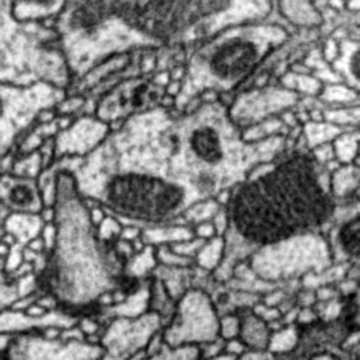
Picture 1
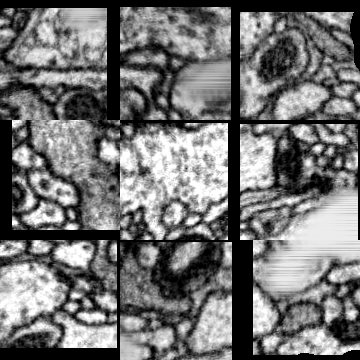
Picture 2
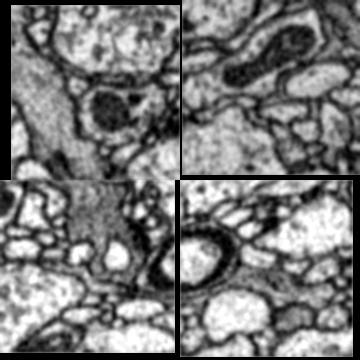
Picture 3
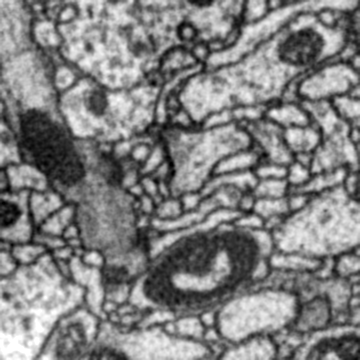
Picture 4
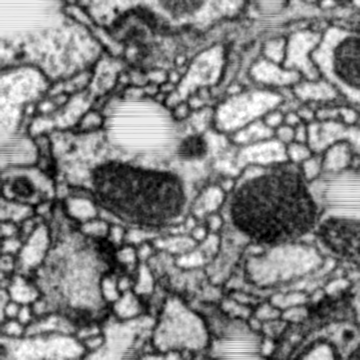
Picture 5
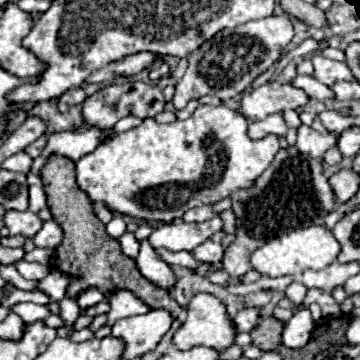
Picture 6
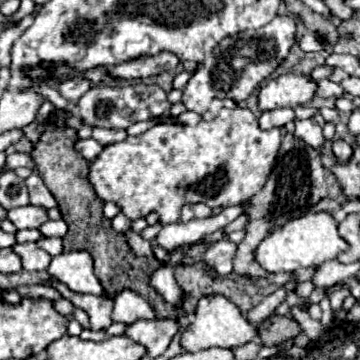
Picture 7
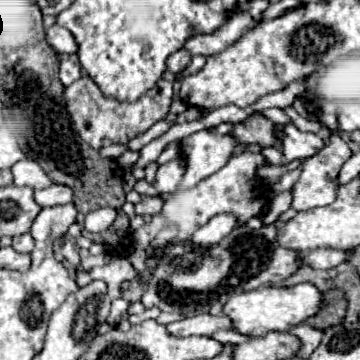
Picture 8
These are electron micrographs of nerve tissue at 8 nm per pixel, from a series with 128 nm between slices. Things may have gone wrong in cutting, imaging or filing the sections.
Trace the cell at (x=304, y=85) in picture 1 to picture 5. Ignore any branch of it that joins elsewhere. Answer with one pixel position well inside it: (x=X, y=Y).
(x=266, y=73)

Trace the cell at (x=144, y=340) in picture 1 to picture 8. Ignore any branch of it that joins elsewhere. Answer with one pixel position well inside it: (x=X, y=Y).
(x=202, y=325)

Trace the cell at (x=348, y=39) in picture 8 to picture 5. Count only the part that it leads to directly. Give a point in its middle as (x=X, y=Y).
(x=207, y=69)

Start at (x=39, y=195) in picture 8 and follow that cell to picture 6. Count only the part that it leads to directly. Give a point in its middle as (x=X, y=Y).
(x=27, y=223)

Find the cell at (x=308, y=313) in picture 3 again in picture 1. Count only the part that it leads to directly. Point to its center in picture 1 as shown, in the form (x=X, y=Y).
(x=255, y=330)

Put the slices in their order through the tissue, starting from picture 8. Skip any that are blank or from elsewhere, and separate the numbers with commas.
8, 4, 3, 2, 7, 6, 1, 5

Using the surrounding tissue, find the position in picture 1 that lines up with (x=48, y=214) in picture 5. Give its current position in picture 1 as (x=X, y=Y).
(x=52, y=220)

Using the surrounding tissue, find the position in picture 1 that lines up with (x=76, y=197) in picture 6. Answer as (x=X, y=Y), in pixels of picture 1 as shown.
(x=79, y=200)

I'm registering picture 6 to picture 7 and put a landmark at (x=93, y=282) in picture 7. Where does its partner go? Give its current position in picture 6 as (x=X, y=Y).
(x=92, y=283)

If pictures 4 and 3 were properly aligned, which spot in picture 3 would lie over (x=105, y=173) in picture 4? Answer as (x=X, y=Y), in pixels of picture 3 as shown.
(x=115, y=178)

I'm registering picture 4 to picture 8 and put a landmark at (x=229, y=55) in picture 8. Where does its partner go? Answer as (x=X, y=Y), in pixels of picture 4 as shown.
(x=234, y=56)

